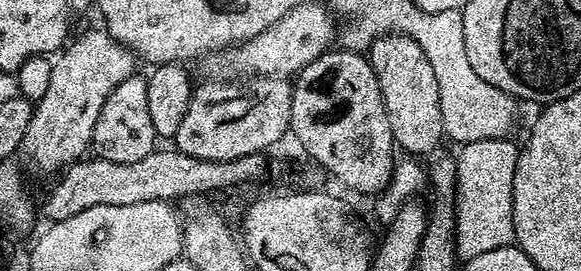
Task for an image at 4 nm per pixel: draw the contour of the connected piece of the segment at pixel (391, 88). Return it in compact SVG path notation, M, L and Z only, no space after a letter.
M386 34L371 44L368 57L372 72L380 84L380 96L384 96L384 108L388 112L388 124L392 124L395 147L410 156L425 156L441 147L444 142L440 92L436 84L436 72L428 64L428 56L416 40L407 34Z

